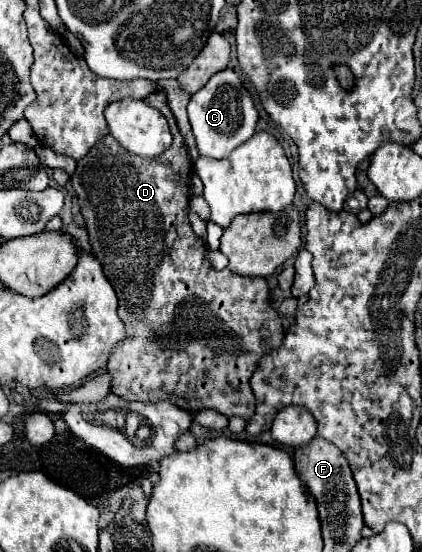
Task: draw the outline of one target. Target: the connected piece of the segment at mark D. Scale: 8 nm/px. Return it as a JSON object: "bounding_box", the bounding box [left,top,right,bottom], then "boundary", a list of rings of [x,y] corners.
{"bounding_box":[71,91,285,421],"boundary":[[[153,91],[151,95],[145,97],[145,103],[155,107],[155,109],[159,109],[163,113],[163,117],[167,117],[169,129],[171,129],[171,135],[173,135],[171,147],[165,149],[165,153],[161,153],[159,157],[155,157],[155,161],[161,163],[161,165],[145,165],[145,157],[137,157],[137,155],[125,153],[125,149],[119,145],[119,141],[113,135],[105,135],[99,143],[95,143],[91,147],[91,151],[83,159],[77,161],[77,169],[71,175],[71,185],[73,185],[75,193],[77,193],[81,215],[85,217],[85,227],[87,227],[87,233],[89,233],[89,243],[91,243],[93,255],[99,259],[107,279],[113,283],[113,289],[115,289],[115,293],[119,297],[119,317],[125,323],[125,331],[127,331],[125,339],[115,345],[115,349],[111,351],[109,361],[107,361],[107,371],[113,375],[111,391],[117,393],[119,397],[123,397],[125,401],[173,401],[175,405],[179,405],[181,409],[187,409],[191,413],[201,411],[201,409],[215,409],[215,411],[219,411],[219,413],[223,413],[227,417],[235,417],[237,415],[237,417],[243,417],[243,419],[249,421],[253,417],[253,413],[255,413],[255,397],[253,397],[249,379],[251,379],[251,375],[255,371],[255,365],[257,365],[259,357],[263,353],[267,353],[269,349],[281,345],[283,335],[285,335],[283,321],[277,315],[277,311],[271,307],[269,287],[267,287],[267,281],[263,277],[245,277],[245,275],[233,273],[229,269],[215,271],[211,267],[211,263],[209,263],[209,259],[205,255],[205,251],[207,251],[205,243],[195,235],[195,231],[191,229],[189,219],[187,219],[187,203],[189,203],[187,177],[191,175],[191,161],[189,161],[187,147],[183,143],[183,137],[179,133],[179,127],[175,123],[175,117],[173,117],[173,113],[169,109],[167,95],[161,93],[161,91]]]}

